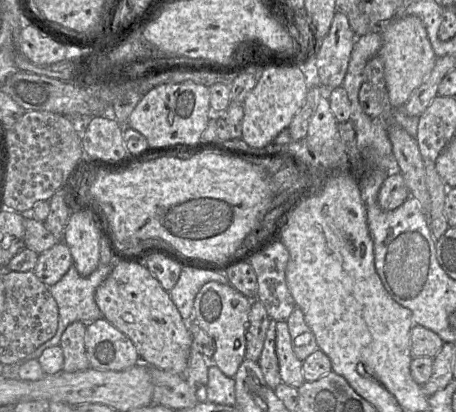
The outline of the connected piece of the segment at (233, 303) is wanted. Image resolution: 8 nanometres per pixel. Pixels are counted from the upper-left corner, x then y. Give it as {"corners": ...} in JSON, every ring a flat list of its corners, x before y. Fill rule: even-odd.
{"corners":[[216,281,205,283,194,300,193,318,199,326,213,339,215,352,211,358,211,363,215,363,217,367,228,377,234,378,240,364,245,359,246,352,246,330,248,328,248,317,251,309,252,301,240,293,231,284,221,284]]}

